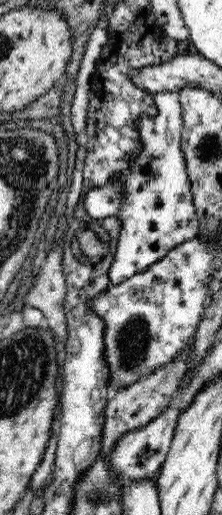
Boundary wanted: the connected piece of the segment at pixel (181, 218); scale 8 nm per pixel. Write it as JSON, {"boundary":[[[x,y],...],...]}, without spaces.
{"boundary":[[[179,92],[153,93],[153,99],[157,109],[155,116],[142,116],[138,122],[139,144],[141,144],[138,154],[129,162],[125,171],[110,179],[107,185],[89,190],[83,200],[87,213],[94,219],[110,216],[114,218],[115,216],[121,220],[117,249],[107,274],[112,287],[122,284],[123,280],[128,280],[131,276],[142,272],[166,256],[170,249],[196,238],[201,228],[193,203],[191,180],[186,170],[181,147],[183,121]]]}

